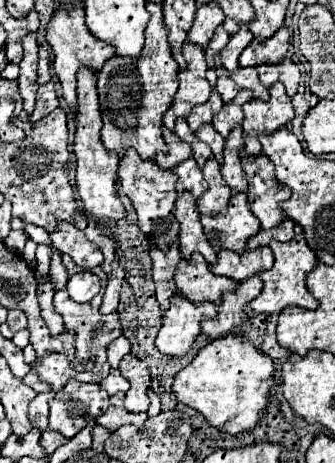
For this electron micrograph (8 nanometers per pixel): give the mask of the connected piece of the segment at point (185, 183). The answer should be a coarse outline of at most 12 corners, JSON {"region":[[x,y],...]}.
{"region":[[192,157],[176,165],[176,193],[196,199],[206,191],[202,171]]}

